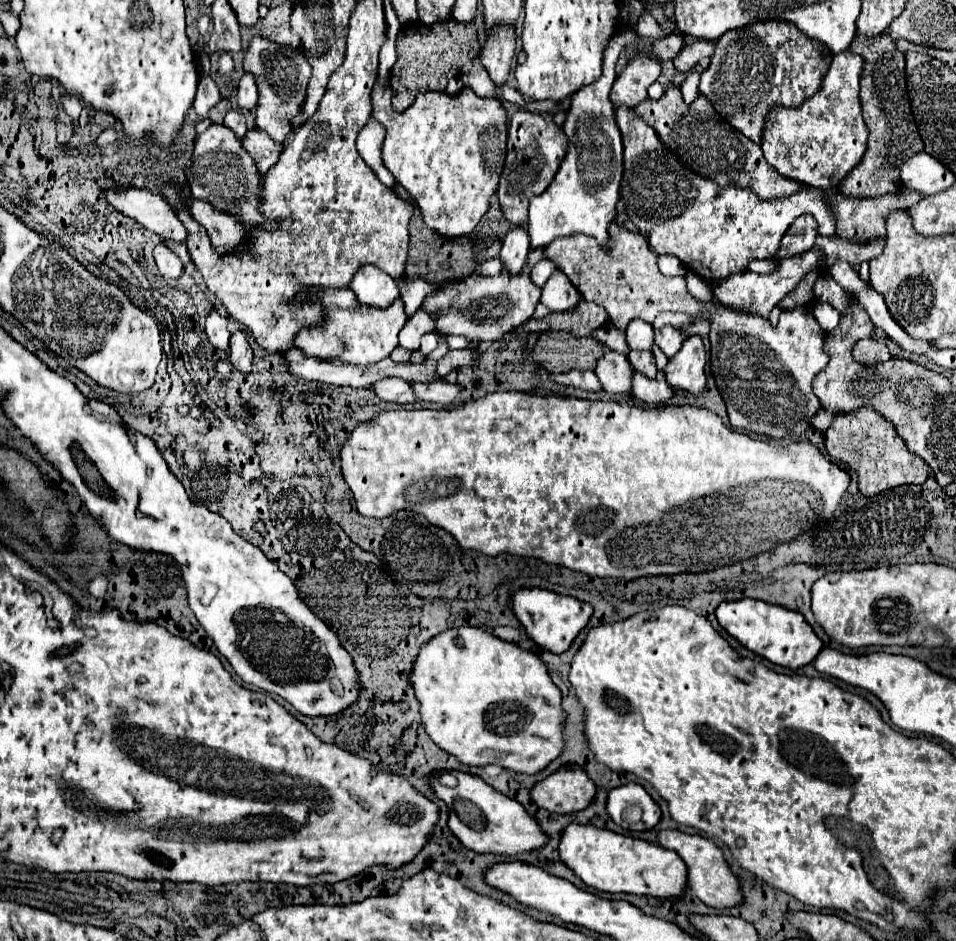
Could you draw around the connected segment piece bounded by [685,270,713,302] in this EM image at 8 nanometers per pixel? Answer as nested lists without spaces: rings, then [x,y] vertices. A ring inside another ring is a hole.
[[[689,270],[687,276],[685,276],[685,280],[687,280],[687,288],[689,288],[689,292],[691,292],[697,300],[701,300],[701,302],[709,302],[709,300],[713,300],[709,284],[703,282],[695,272]]]

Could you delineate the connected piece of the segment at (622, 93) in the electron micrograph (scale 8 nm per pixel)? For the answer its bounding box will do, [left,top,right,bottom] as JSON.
[611,52,661,108]

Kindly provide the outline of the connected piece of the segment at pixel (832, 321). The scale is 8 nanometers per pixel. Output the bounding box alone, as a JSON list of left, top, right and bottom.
[813,302,841,332]

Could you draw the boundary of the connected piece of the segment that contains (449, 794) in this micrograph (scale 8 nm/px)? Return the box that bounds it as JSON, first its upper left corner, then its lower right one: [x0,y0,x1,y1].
[431,772,547,854]

